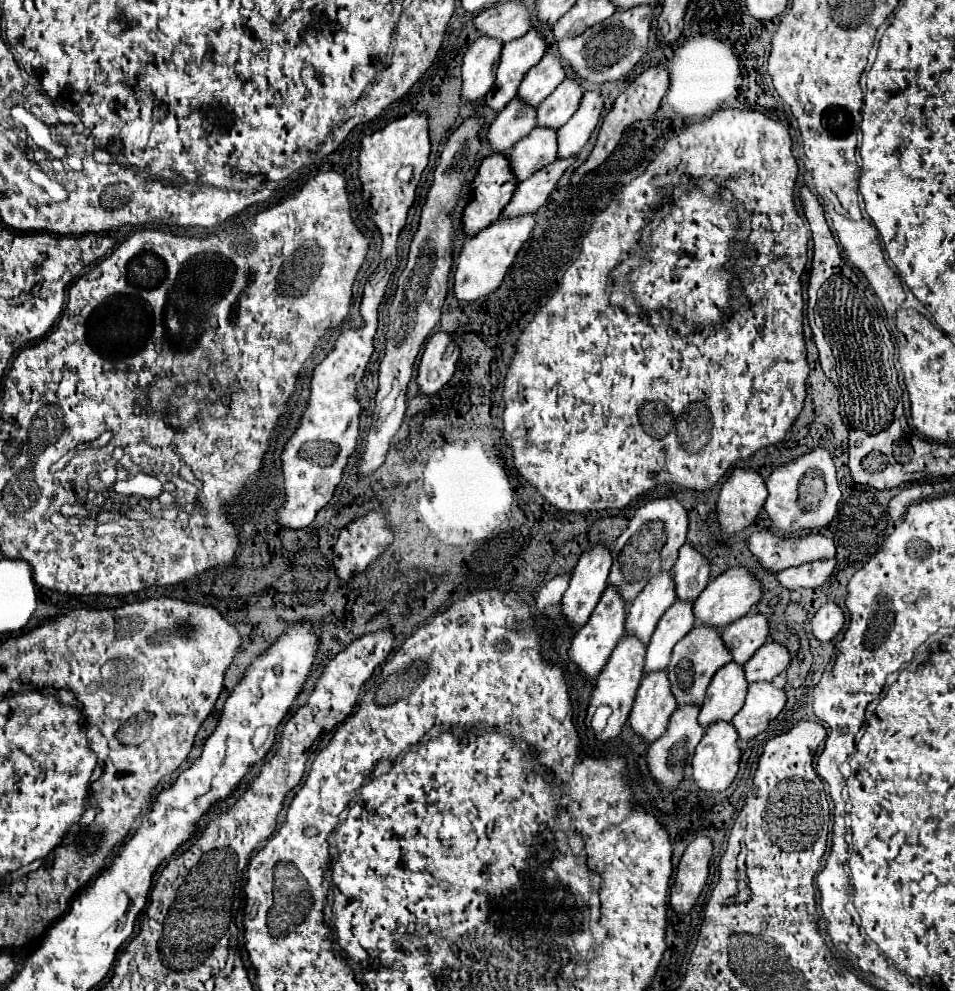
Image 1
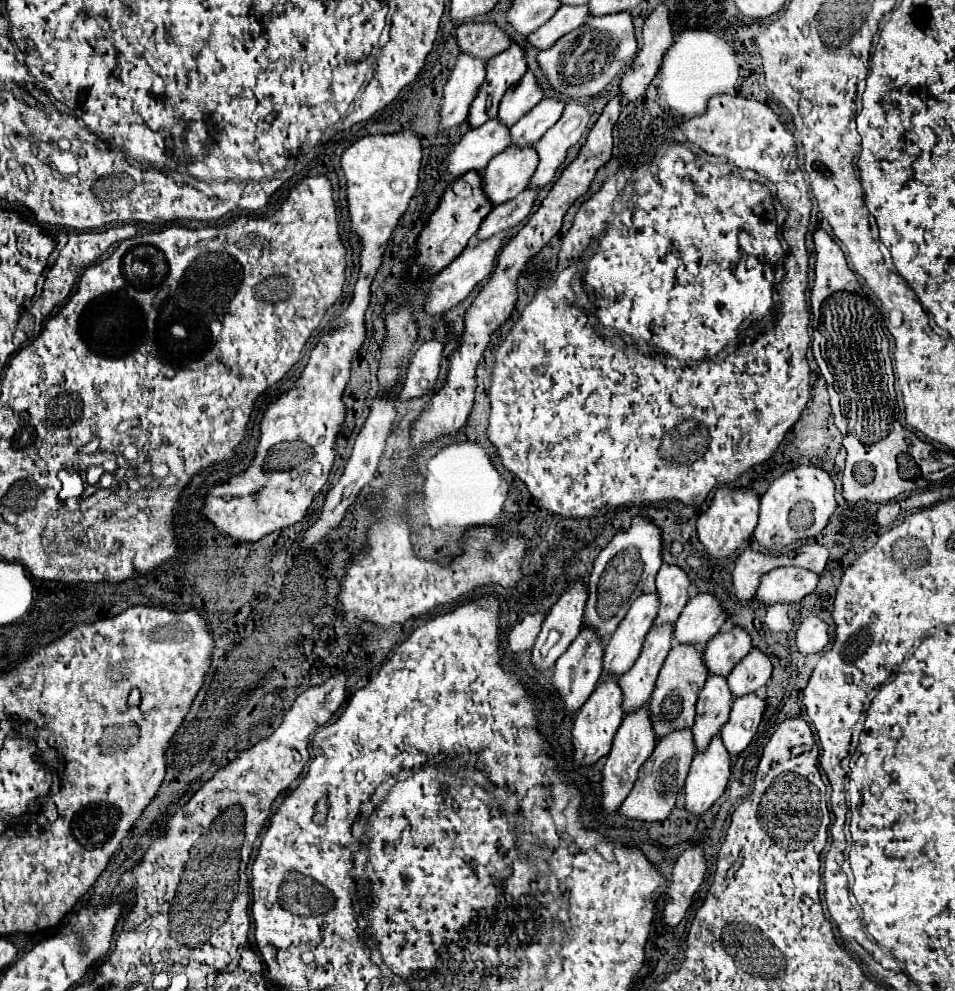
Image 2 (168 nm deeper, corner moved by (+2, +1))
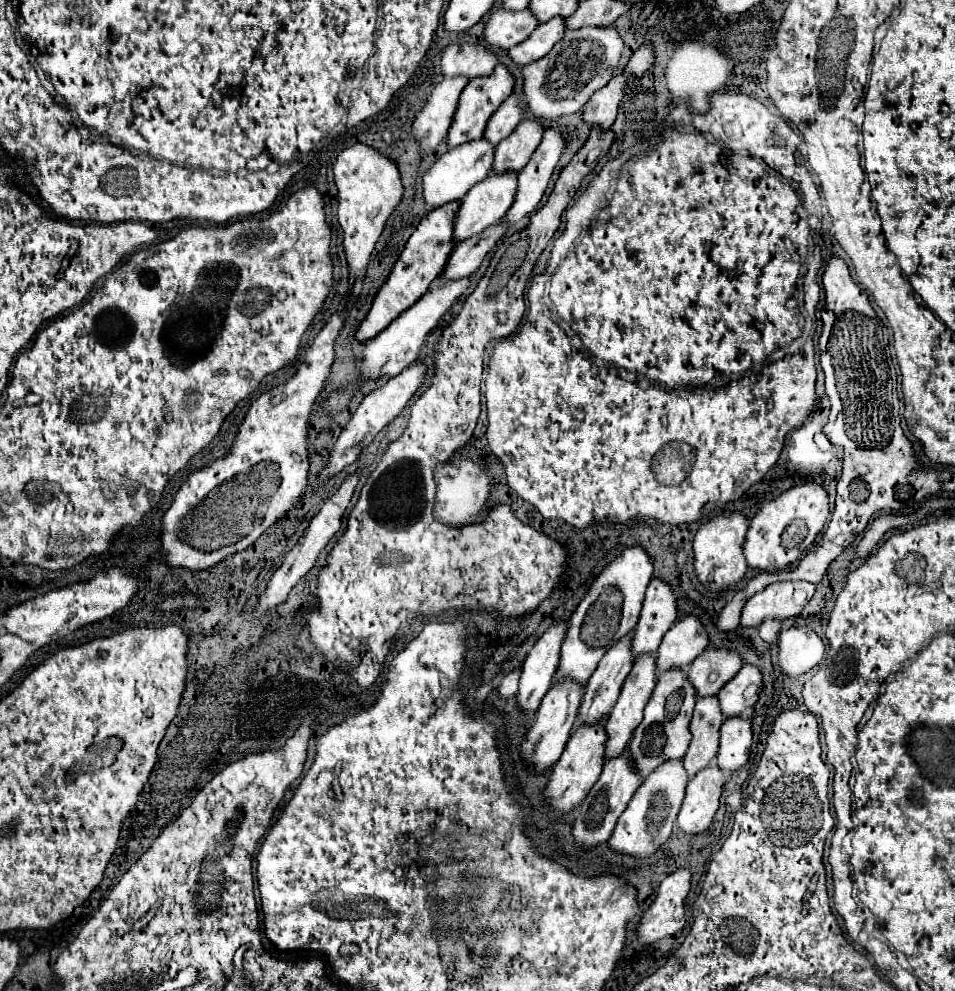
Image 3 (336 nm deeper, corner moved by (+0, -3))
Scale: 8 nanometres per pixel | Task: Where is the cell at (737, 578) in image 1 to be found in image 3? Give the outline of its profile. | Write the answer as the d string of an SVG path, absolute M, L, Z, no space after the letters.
M686 616L676 622L662 638L656 652L656 672L672 668L686 670L694 658L708 646L708 634L696 616Z

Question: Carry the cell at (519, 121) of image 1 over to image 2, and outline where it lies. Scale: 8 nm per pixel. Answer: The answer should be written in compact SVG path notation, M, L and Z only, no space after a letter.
M498 118L484 122L474 130L468 130L456 148L450 152L448 170L454 178L470 172L484 170L486 164L510 146L510 128L502 126Z

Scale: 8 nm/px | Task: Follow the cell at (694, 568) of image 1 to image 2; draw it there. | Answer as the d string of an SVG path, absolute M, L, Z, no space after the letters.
M662 564L656 576L656 592L660 594L660 612L656 624L676 622L680 612L688 602L690 578L688 574L674 564Z

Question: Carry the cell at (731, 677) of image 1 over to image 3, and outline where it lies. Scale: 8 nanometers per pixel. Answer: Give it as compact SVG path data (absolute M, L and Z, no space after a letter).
M708 696L700 698L694 708L694 716L690 722L692 740L682 758L688 778L694 778L700 770L704 770L718 752L718 730L722 726L722 712L718 706L718 698Z

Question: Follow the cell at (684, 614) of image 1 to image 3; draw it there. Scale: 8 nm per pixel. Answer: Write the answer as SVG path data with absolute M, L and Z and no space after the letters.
M640 656L636 660L636 664L632 666L624 686L622 686L622 692L620 692L620 698L616 702L616 706L612 708L612 714L608 714L606 722L604 722L604 732L606 732L606 746L604 746L604 752L606 752L606 758L604 760L610 760L610 758L616 758L622 754L622 750L628 746L628 740L632 738L632 732L636 730L638 722L642 720L642 712L644 712L644 706L652 694L656 686L656 660L654 656Z

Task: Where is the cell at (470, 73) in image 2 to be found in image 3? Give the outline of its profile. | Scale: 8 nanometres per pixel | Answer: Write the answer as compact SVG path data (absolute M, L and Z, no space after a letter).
M444 78L430 94L430 100L416 114L412 122L412 138L418 140L420 152L432 152L444 138L452 124L452 116L458 104L462 88L468 84L468 78Z

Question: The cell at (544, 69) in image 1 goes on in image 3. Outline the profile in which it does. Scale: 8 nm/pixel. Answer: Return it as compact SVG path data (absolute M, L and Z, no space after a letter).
M510 96L488 120L488 126L484 130L484 138L496 146L500 140L508 138L514 132L514 128L520 124L520 120L522 120L520 100L516 96Z

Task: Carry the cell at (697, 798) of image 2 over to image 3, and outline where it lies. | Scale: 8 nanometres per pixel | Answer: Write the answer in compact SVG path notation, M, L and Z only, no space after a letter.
M710 764L706 770L694 776L686 786L686 798L678 814L678 828L684 834L700 834L710 824L718 810L718 800L722 794L724 774L720 774L716 764Z

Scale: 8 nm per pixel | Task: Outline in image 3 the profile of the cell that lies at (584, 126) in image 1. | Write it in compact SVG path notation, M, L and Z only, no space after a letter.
M546 128L540 146L536 148L536 152L532 154L530 162L518 172L518 190L514 196L514 204L510 206L508 214L504 214L504 220L500 220L500 224L506 226L514 226L516 222L520 222L522 218L526 218L528 214L532 214L536 210L536 206L540 204L550 176L556 168L556 162L564 150L564 140L558 128Z

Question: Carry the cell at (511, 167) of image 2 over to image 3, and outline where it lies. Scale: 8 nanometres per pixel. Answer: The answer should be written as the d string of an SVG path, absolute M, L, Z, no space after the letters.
M508 172L502 176L490 174L488 178L484 178L482 182L478 182L468 194L466 198L462 198L458 210L456 210L456 218L454 218L454 242L462 242L468 240L480 232L484 232L488 226L496 224L506 210L512 206L514 202L514 194L516 194L516 174Z

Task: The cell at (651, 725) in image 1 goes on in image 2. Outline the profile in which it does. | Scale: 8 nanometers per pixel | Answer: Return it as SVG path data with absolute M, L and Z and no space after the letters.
M640 706L638 710L634 710L634 714L626 714L616 736L614 736L614 746L608 754L608 760L604 764L604 772L602 772L602 806L606 812L614 812L620 808L620 804L624 802L626 794L630 794L638 770L640 766L648 760L648 756L652 754L656 746L656 734L654 734L654 726L650 726L650 708Z

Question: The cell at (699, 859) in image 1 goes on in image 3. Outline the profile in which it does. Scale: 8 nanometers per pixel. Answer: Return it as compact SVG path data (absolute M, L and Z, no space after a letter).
M678 870L670 874L658 888L652 904L642 912L636 926L636 940L652 944L664 936L672 936L686 924L684 900L690 892L690 872Z

